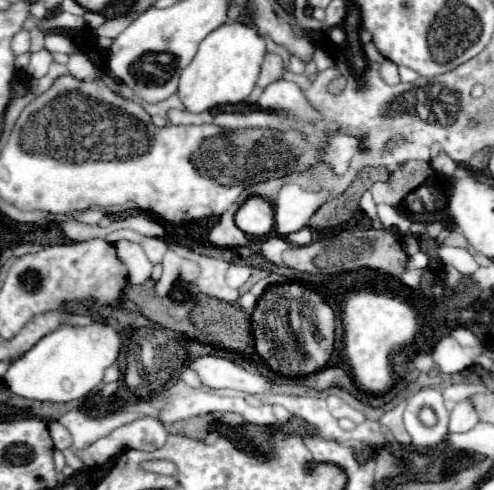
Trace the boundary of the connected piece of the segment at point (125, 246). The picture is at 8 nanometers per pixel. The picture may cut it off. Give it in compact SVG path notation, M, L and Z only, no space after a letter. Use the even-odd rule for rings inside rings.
M118 241L116 243L118 257L126 263L128 267L128 281L132 285L142 285L146 279L150 279L152 273L152 263L148 261L144 249L138 243L132 241Z

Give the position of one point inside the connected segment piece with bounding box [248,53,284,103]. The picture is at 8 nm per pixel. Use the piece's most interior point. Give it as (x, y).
(271, 69)

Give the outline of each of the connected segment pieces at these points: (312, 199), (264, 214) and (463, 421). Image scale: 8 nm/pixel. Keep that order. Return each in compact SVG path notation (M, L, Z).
M284 185L276 201L276 231L288 235L306 227L312 213L326 201L326 191L308 191L298 185Z
M250 197L236 213L236 225L250 235L266 235L272 231L274 213L266 199Z
M462 401L450 413L450 433L466 433L478 423L478 415L470 401Z

